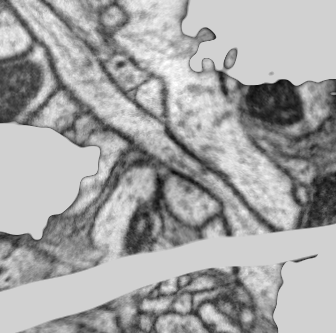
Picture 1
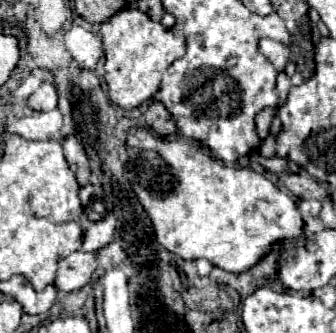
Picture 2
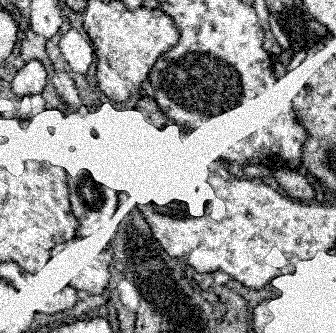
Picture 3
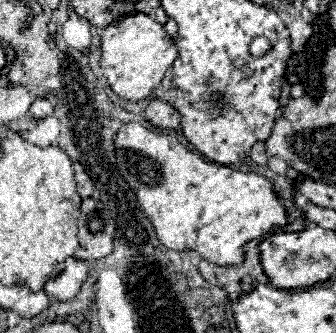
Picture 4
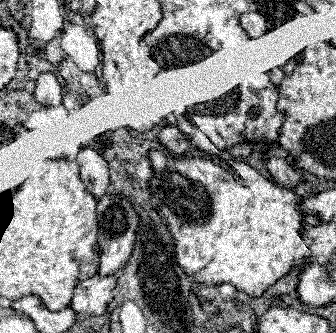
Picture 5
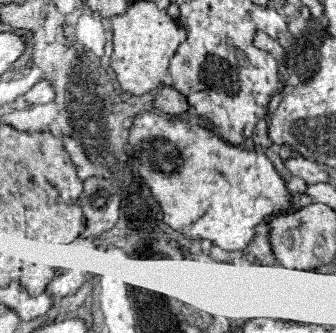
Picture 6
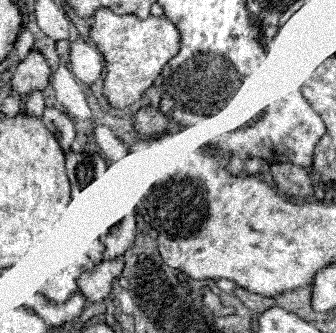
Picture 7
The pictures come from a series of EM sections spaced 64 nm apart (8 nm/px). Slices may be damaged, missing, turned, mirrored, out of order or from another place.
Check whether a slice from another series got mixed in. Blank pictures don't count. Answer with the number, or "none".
1

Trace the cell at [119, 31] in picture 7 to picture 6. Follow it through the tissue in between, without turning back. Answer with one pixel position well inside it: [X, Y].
[144, 40]

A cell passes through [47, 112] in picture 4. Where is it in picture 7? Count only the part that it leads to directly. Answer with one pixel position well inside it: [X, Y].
[31, 75]

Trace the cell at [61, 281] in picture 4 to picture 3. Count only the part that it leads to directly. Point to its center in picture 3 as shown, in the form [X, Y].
[89, 275]

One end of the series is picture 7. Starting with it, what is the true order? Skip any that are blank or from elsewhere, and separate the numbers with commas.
7, 3, 5, 2, 6, 4

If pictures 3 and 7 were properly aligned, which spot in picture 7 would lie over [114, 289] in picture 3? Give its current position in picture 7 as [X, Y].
[113, 300]

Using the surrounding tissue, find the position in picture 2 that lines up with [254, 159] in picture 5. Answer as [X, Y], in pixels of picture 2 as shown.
[259, 167]

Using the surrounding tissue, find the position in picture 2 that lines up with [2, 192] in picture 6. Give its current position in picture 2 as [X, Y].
[1, 198]

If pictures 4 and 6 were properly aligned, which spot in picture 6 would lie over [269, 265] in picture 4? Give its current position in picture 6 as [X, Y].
[270, 244]

